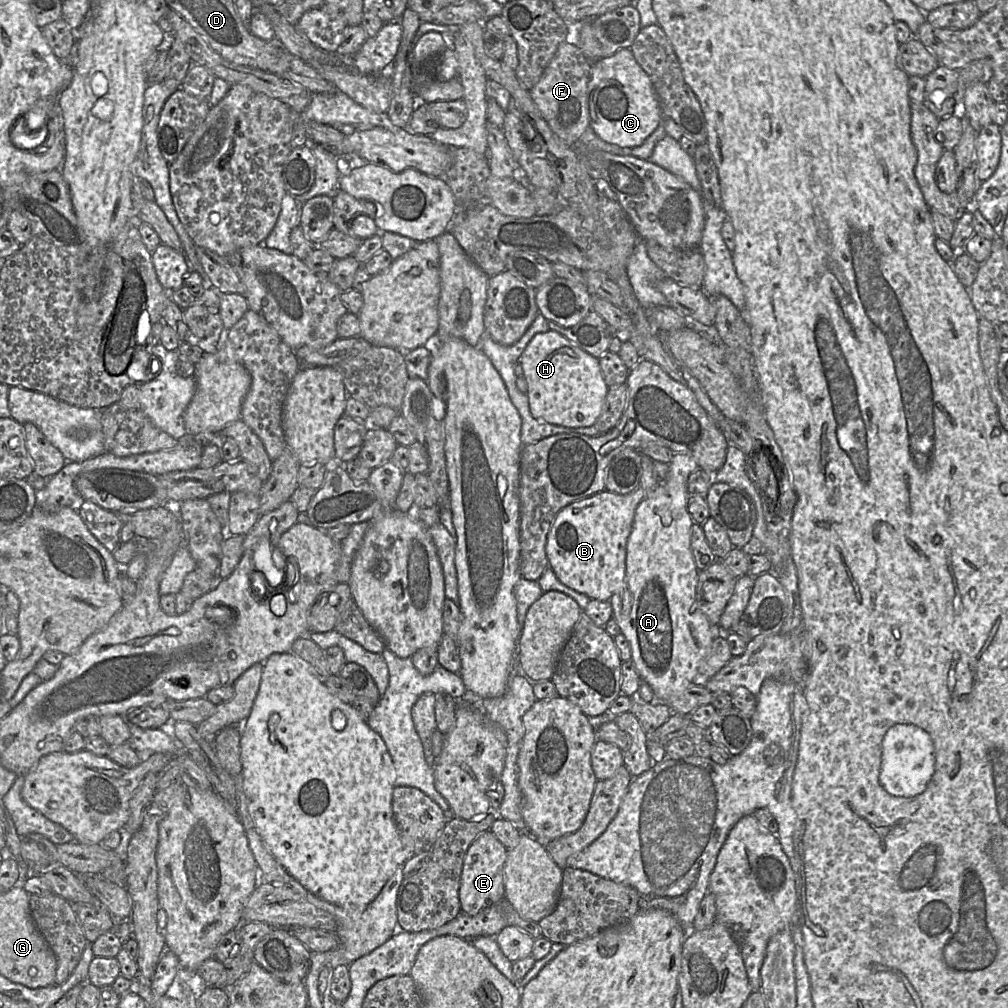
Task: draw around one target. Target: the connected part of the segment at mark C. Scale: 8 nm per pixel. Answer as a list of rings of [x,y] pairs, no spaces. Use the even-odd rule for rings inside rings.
[[[629,48],[592,63],[588,109],[589,125],[595,134],[603,141],[622,148],[642,145],[663,120],[653,84]]]

